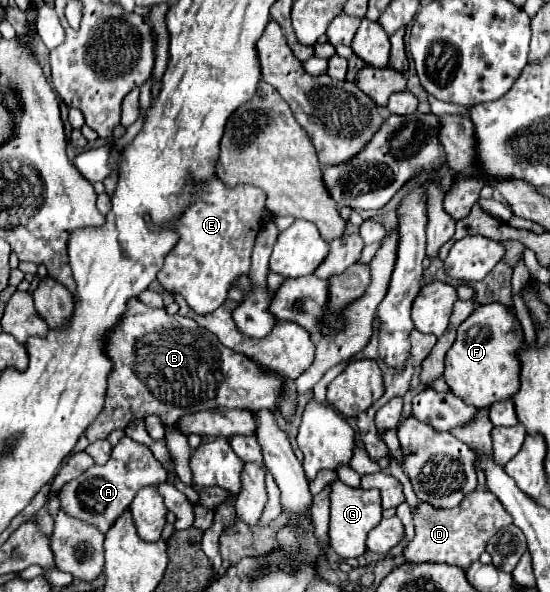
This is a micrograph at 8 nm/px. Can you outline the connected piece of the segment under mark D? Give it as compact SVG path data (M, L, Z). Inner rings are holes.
M467 495L463 503L445 511L429 503L419 503L413 509L415 537L405 547L403 557L407 563L447 563L467 571L469 565L477 561L479 555L485 551L487 541L499 531L499 527L505 527L509 523L513 523L513 519L511 515L507 515L507 511L495 499L495 495L483 495L483 499L479 499L479 509L477 509L477 495ZM465 501L471 509L465 509Z

